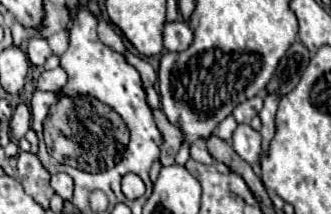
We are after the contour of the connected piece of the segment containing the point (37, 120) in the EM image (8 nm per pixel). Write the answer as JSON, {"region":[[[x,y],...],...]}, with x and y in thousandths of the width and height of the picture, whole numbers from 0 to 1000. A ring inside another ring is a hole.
{"region":[[[118,430],[100,439],[94,458],[94,598],[100,607],[124,607],[130,626],[130,561],[142,551],[142,505],[154,495],[160,477],[148,477],[148,439],[142,430]],[[118,449],[124,449],[124,477],[118,477]],[[136,458],[136,477],[130,477]]]}

